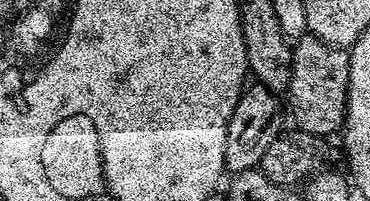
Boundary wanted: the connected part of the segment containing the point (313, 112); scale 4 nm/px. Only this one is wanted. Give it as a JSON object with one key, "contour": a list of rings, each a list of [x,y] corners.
{"contour":[[[305,36],[292,46],[292,71],[286,91],[286,106],[292,109],[292,118],[300,130],[317,136],[332,136],[336,129],[344,125],[344,115],[348,112],[348,81],[350,80],[350,60],[347,49],[332,46],[320,38]]]}

